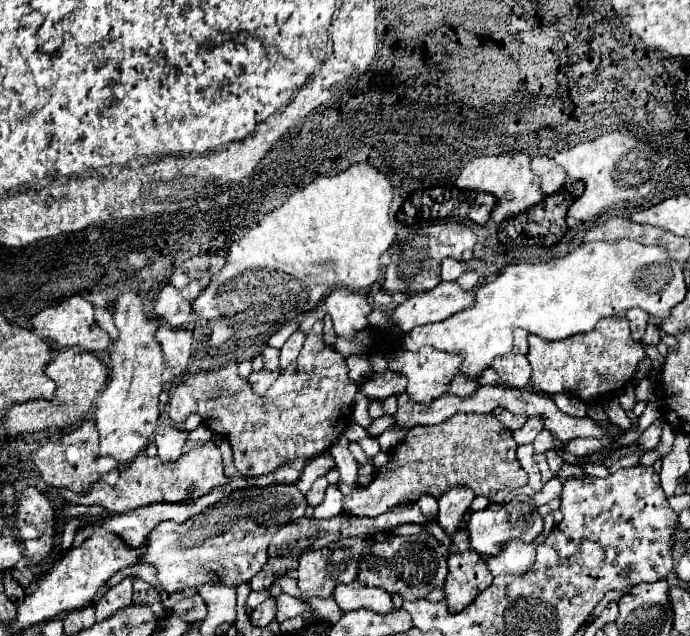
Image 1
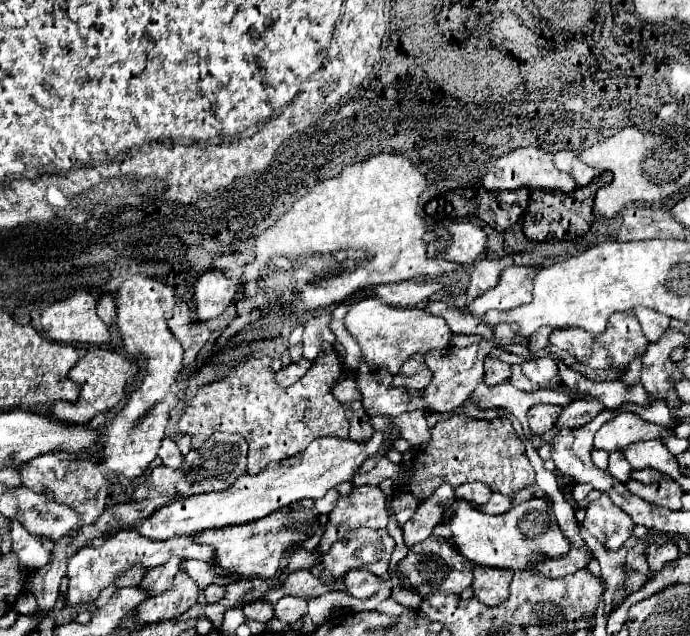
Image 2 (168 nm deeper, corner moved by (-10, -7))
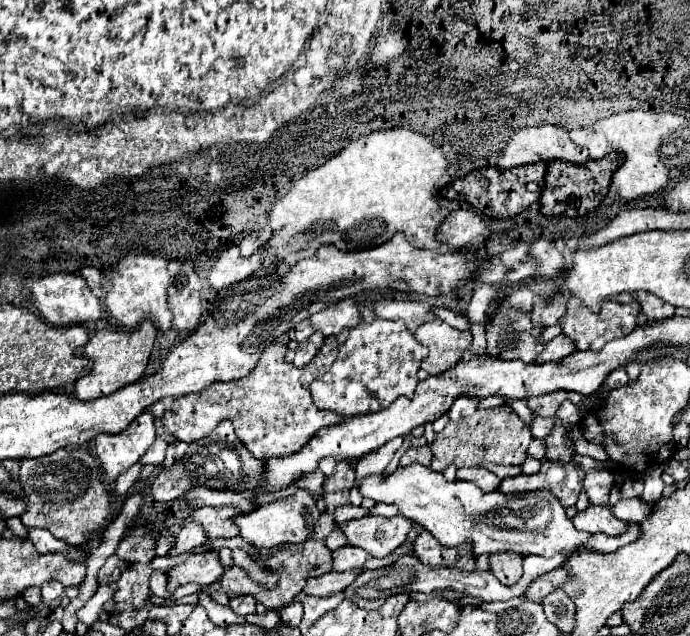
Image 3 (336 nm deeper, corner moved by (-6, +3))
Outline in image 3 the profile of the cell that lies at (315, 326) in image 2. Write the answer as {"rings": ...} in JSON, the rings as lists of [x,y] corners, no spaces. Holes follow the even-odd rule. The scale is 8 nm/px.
{"rings":[[[344,298],[338,304],[332,304],[314,316],[310,316],[314,332],[322,332],[326,338],[336,336],[344,328],[354,328],[360,324],[360,314],[352,298]]]}

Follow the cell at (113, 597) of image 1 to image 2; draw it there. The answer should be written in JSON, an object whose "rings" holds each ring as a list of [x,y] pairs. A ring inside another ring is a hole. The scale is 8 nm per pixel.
{"rings":[[[172,556],[166,564],[152,568],[152,570],[146,574],[146,578],[144,578],[144,582],[142,582],[142,588],[150,590],[150,596],[160,594],[160,592],[166,592],[166,590],[172,586],[172,580],[174,580],[176,572],[180,570],[180,564],[182,564],[182,562],[184,562],[184,558]]]}

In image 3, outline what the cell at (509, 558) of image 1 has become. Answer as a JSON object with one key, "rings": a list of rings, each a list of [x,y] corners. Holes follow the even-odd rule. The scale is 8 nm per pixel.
{"rings":[[[632,524],[626,534],[616,536],[616,538],[606,536],[606,534],[594,534],[594,536],[590,538],[590,544],[586,544],[586,548],[582,548],[582,550],[602,552],[602,554],[606,554],[606,552],[616,552],[618,548],[630,544],[630,542],[636,540],[636,538],[638,538],[638,524]]]}

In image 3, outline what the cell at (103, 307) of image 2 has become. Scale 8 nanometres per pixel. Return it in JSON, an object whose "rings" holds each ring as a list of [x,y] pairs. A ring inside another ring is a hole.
{"rings":[[[84,268],[84,270],[82,270],[82,276],[84,276],[84,280],[88,282],[90,290],[96,290],[96,288],[100,286],[100,282],[102,282],[102,274],[100,274],[100,270],[96,270],[96,268]]]}

